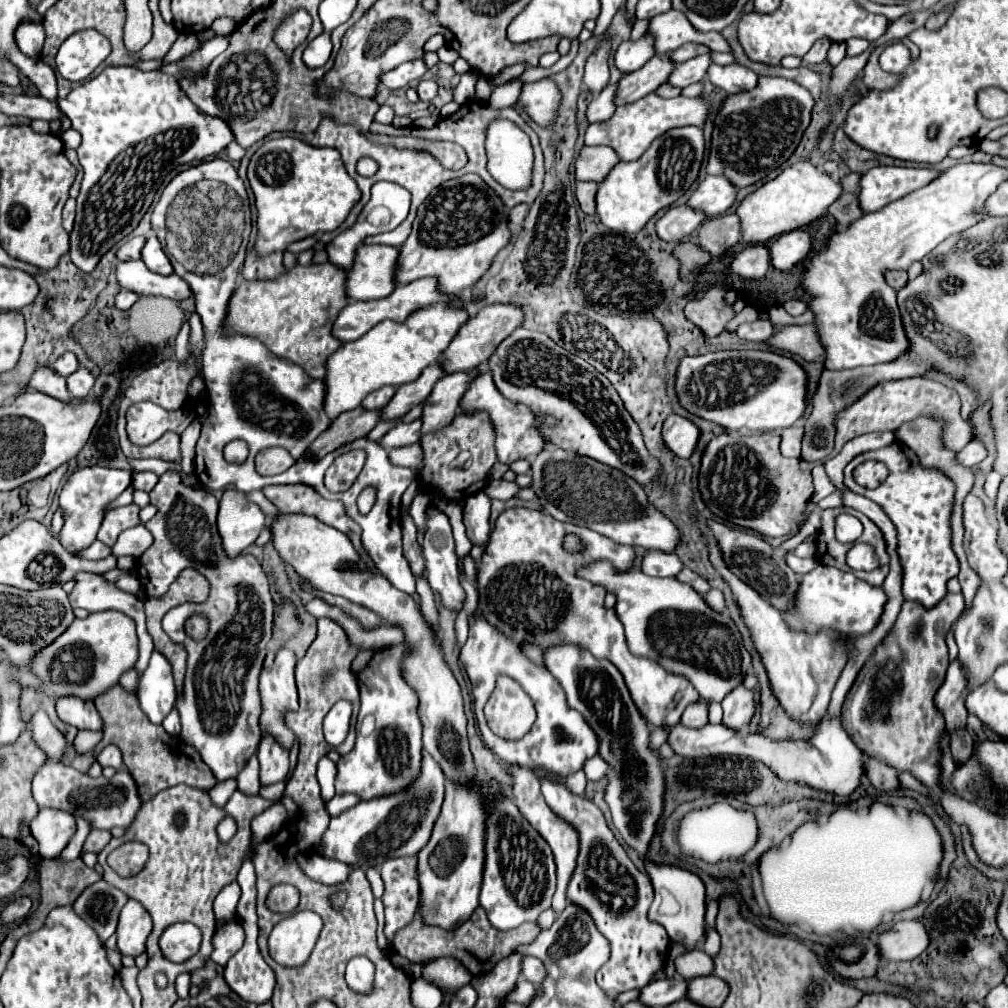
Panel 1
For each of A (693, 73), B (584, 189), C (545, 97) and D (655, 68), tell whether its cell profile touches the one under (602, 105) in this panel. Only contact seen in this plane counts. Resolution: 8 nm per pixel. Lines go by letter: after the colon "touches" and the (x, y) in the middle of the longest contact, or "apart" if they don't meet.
A: apart
B: apart
C: apart
D: touches (614, 95)

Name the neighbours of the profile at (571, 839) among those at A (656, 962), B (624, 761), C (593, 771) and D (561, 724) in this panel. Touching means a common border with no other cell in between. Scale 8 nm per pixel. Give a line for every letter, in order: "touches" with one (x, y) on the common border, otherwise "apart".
A: touches (571, 827)
B: apart
C: apart
D: touches (524, 766)

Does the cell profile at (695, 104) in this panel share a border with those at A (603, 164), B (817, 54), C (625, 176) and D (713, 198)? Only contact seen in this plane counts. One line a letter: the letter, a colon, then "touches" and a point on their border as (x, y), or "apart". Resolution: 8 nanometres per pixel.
A: touches (606, 146)
B: apart
C: touches (661, 135)
D: apart

